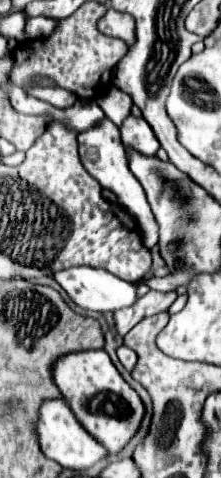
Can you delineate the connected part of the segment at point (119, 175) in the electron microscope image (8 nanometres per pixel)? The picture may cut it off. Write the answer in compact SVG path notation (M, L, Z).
M103 120L93 130L81 132L77 136L77 140L79 140L79 156L81 156L81 162L83 162L85 170L105 190L111 190L113 194L117 194L118 203L137 222L137 226L141 230L141 236L143 236L143 244L151 249L158 243L159 227L155 218L153 218L153 212L151 212L149 204L147 204L147 198L145 198L145 192L143 192L141 184L135 180L135 176L131 176L131 170L127 168L127 154L125 154L125 146L121 142L121 136L119 136L119 128L115 124L111 124L111 120Z

